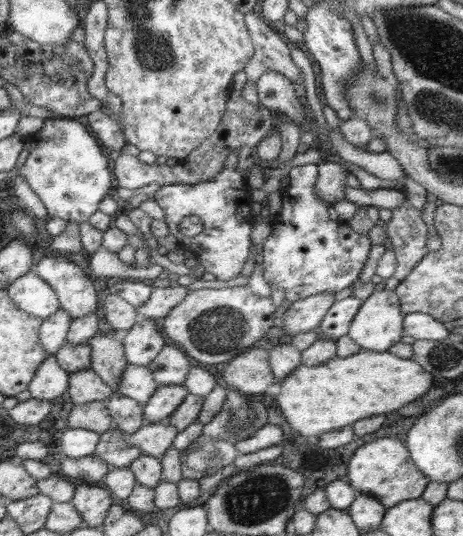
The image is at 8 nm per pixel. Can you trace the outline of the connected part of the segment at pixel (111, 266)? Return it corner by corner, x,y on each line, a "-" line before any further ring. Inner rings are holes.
99,245
93,253
88,255
88,262
91,276
99,279
120,277
124,280
151,280
164,270
163,267
154,263
144,268
125,265
115,253
109,253
103,245

